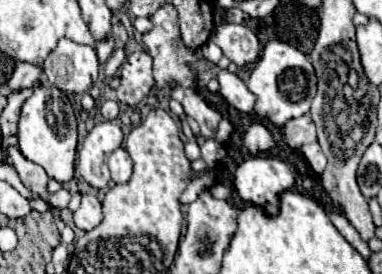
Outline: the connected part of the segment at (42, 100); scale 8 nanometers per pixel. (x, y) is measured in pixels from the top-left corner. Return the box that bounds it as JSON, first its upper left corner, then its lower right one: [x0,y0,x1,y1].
[18,86,76,184]

